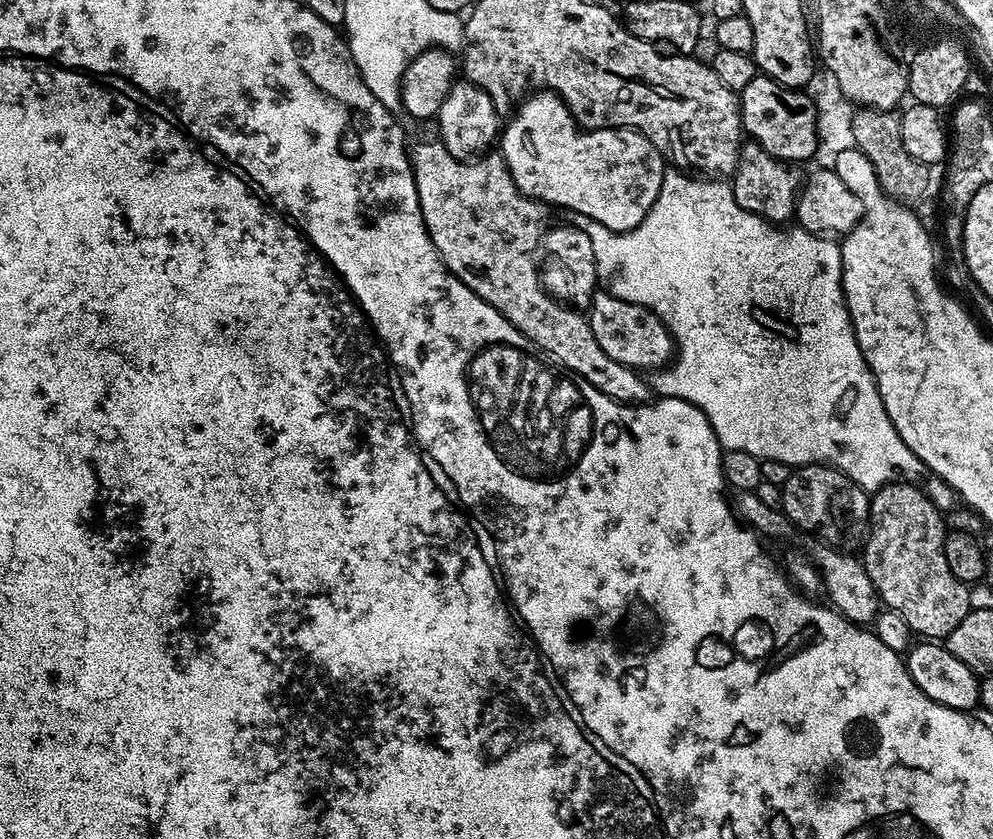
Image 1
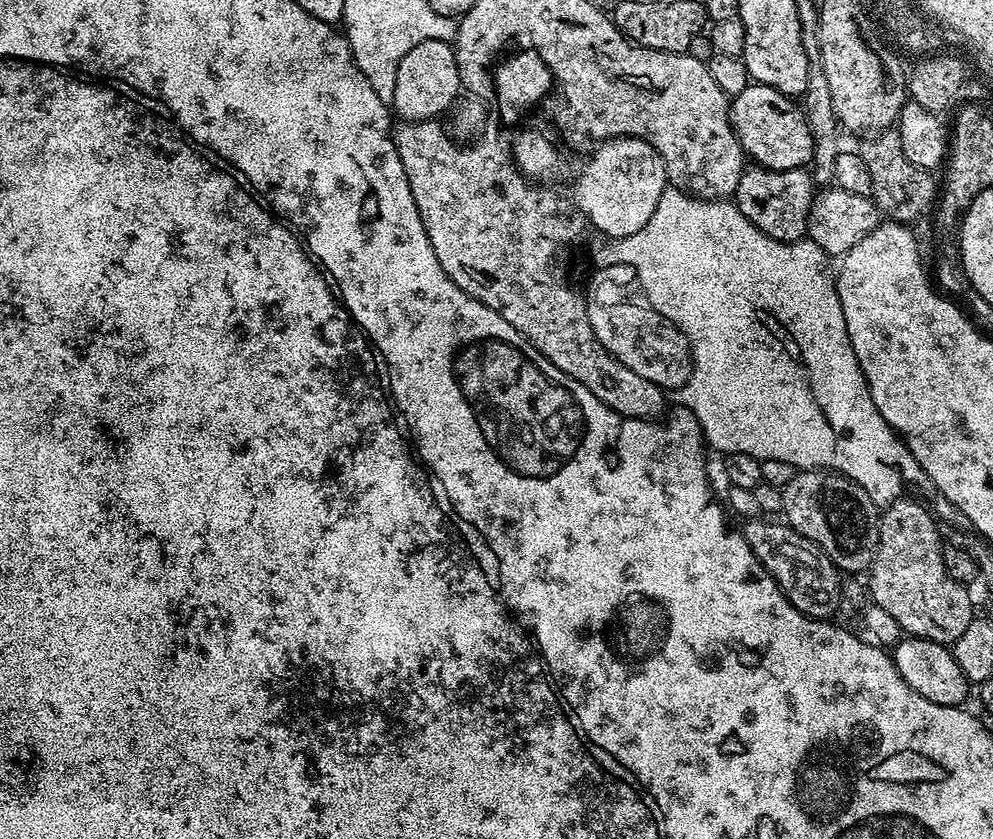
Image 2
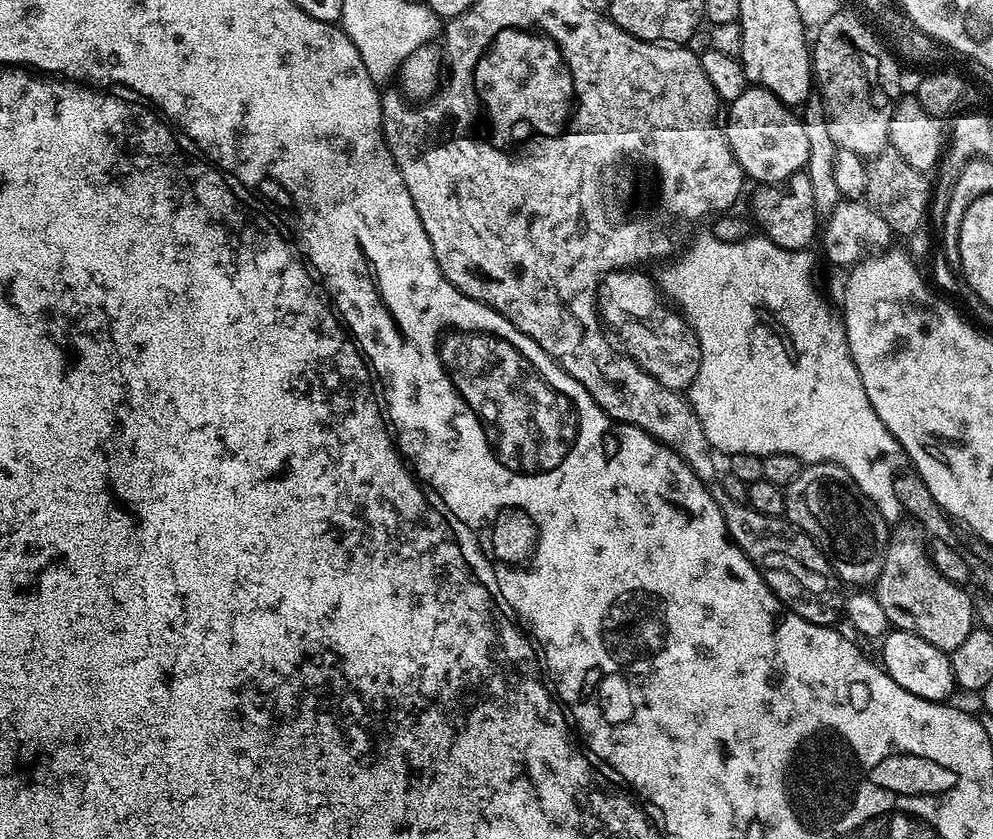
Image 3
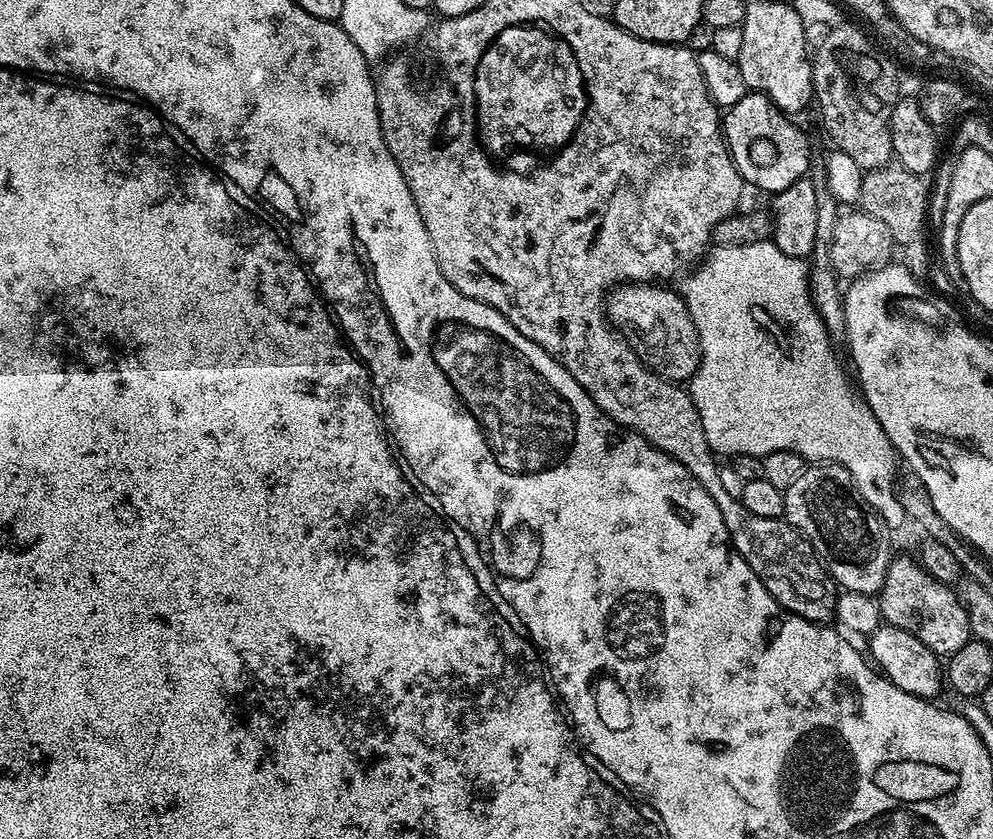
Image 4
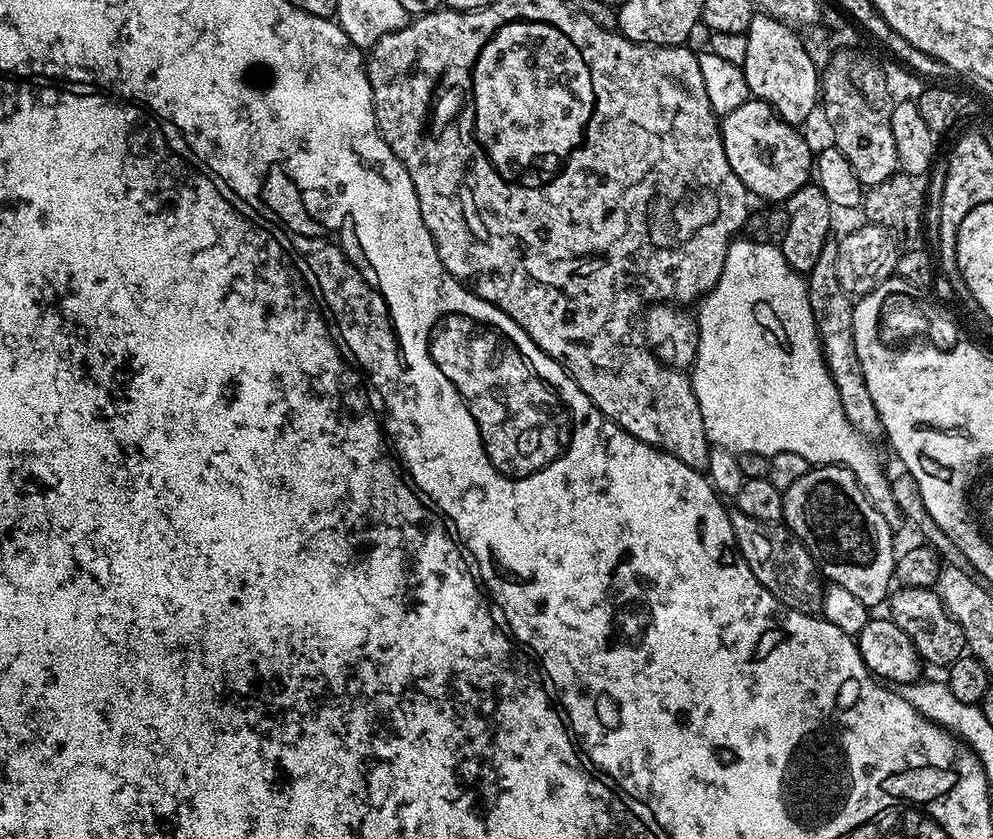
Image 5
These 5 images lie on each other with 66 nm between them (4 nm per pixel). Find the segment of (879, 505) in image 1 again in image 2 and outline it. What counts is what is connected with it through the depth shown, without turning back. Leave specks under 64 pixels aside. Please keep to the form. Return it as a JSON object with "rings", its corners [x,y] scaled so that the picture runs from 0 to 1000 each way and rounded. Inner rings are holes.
{"rings":[[[907,594],[889,607],[884,656],[878,667],[876,685],[877,719],[893,727],[904,740],[907,754],[914,758],[958,770],[981,738],[976,702],[953,684],[943,620],[922,596]]]}

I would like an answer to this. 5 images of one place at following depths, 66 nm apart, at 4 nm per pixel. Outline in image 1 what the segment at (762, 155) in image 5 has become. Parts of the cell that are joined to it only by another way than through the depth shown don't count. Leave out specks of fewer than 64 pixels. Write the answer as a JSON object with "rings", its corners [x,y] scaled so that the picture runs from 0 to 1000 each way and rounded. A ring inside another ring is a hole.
{"rings":[[[763,88],[744,110],[745,145],[750,159],[779,188],[791,193],[817,192],[822,179],[822,123],[813,108],[794,105],[775,92]]]}

